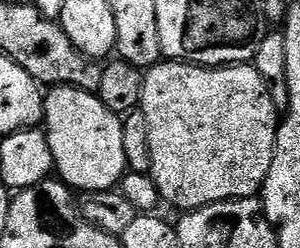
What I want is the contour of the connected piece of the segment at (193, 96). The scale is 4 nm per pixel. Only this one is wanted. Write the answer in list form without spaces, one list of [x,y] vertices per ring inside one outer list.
[[[163,60],[156,66],[150,67],[144,74],[144,92],[142,93],[142,105],[140,107],[144,120],[148,120],[148,148],[152,156],[149,175],[154,179],[156,188],[160,192],[163,203],[168,207],[175,206],[178,212],[199,210],[205,206],[211,206],[217,202],[231,202],[237,198],[252,198],[261,191],[266,183],[268,172],[272,168],[274,149],[278,139],[280,125],[280,111],[270,95],[270,89],[266,81],[255,70],[253,65],[239,64],[237,66],[196,66],[192,62],[176,62]]]

